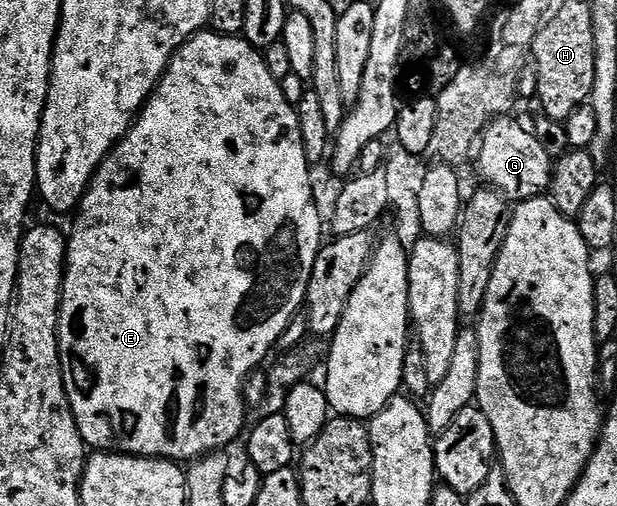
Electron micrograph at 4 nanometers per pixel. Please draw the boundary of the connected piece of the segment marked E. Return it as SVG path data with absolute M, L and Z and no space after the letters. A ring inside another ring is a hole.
M204 29L197 35L191 36L178 51L171 57L167 65L167 72L164 73L155 88L150 99L143 104L142 111L139 112L134 123L131 124L126 135L115 144L110 155L103 160L102 165L95 170L95 175L91 182L87 184L87 189L83 193L82 200L74 216L75 224L69 230L67 241L67 261L63 268L63 294L59 301L59 360L63 370L63 384L67 400L71 406L71 412L75 414L75 424L79 430L84 444L88 448L94 449L99 453L118 453L120 455L137 455L149 459L170 459L172 461L194 461L201 459L205 455L222 452L223 447L227 447L243 431L243 378L270 353L275 347L275 342L283 335L283 330L291 323L291 318L295 314L300 314L304 306L309 281L313 273L313 265L319 256L319 249L324 242L323 227L325 231L325 219L319 216L319 207L315 204L315 191L311 188L311 171L305 149L300 144L299 134L299 113L283 92L280 80L273 72L267 68L267 63L262 59L260 52L247 42L246 38L233 35L221 35L214 29Z

